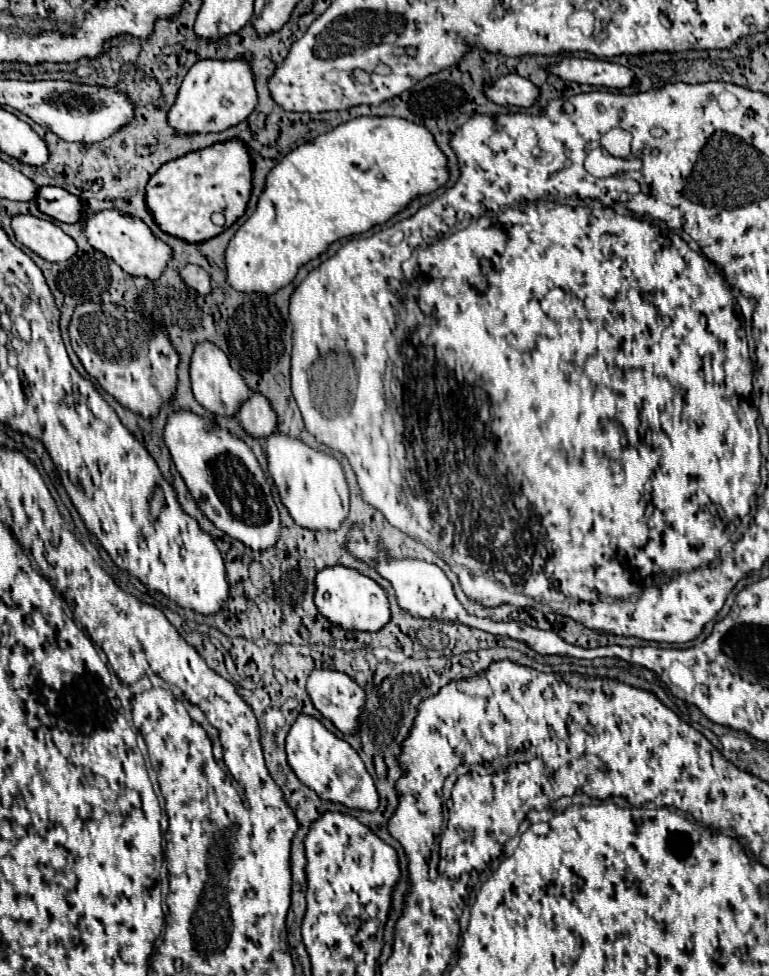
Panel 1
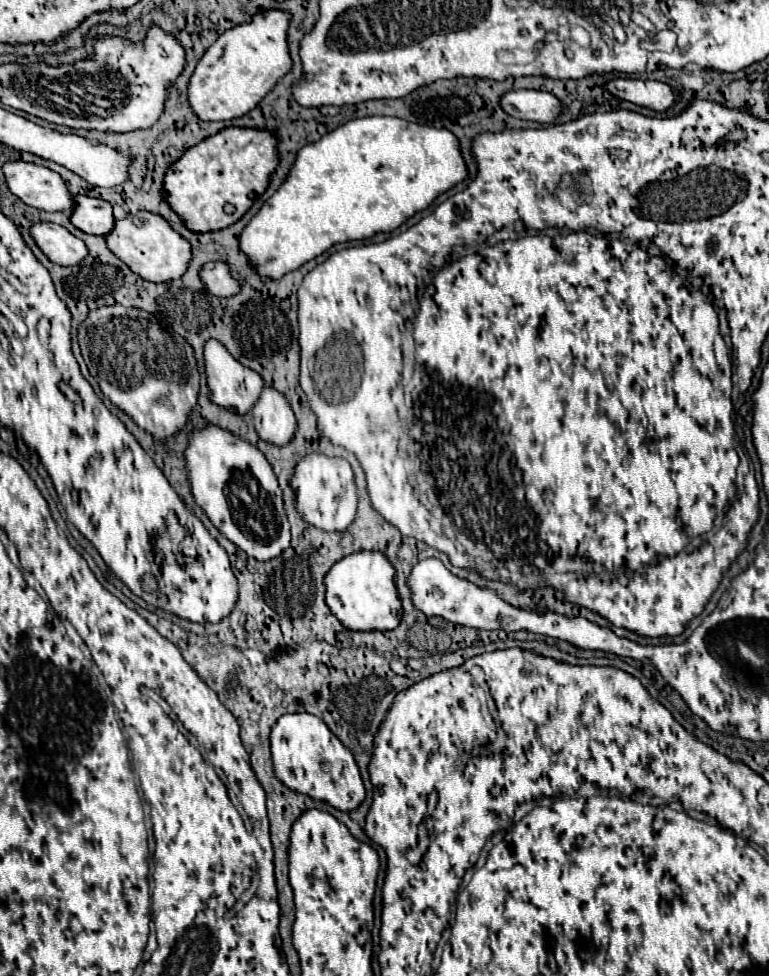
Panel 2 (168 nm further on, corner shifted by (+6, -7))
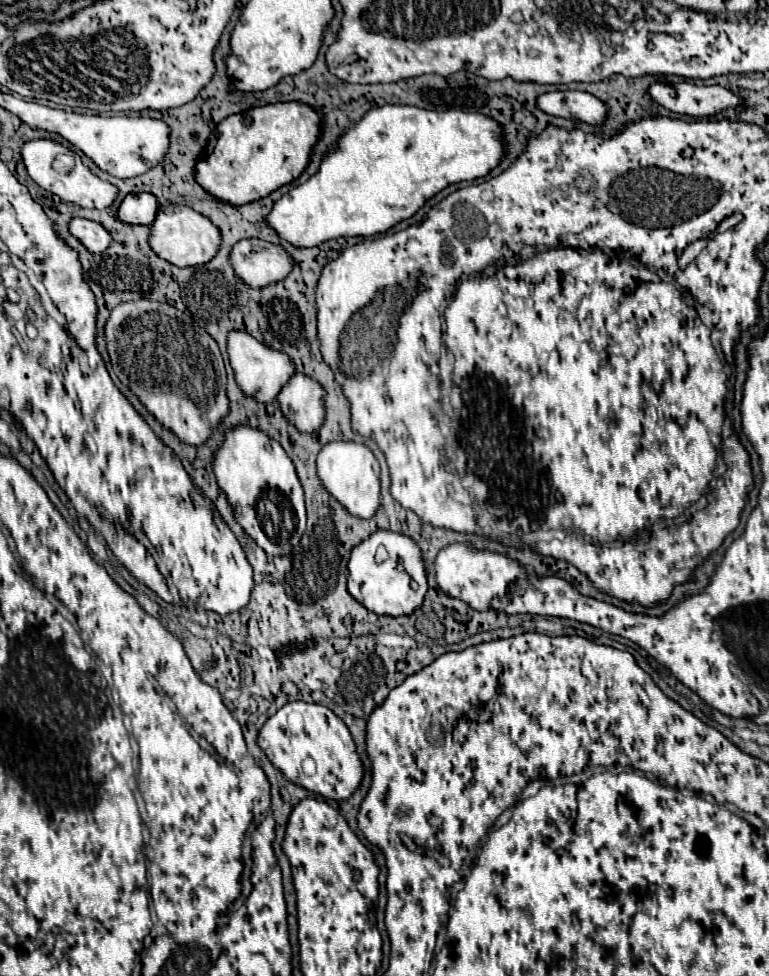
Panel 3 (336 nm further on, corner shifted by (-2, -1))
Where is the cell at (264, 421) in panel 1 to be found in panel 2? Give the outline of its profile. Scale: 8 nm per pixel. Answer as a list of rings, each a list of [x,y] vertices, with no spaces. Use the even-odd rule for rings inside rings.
[[[264,388],[260,400],[252,408],[254,426],[262,440],[276,446],[288,444],[296,434],[296,416],[286,396],[274,388]]]

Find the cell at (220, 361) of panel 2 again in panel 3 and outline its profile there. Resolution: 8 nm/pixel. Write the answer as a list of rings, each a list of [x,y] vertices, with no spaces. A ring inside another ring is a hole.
[[[232,330],[228,334],[228,358],[230,358],[230,366],[234,370],[234,378],[236,378],[236,384],[240,386],[240,390],[246,396],[252,396],[264,404],[274,402],[280,388],[294,374],[294,366],[290,364],[290,358],[284,352],[266,348],[266,344],[262,344],[256,338],[252,338],[250,334],[238,332],[238,330]]]

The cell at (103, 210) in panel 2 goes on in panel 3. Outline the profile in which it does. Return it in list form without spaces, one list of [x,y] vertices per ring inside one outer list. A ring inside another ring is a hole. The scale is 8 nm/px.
[[[128,194],[118,210],[116,210],[116,218],[124,224],[152,224],[154,216],[156,216],[158,204],[154,200],[154,196],[150,194]]]

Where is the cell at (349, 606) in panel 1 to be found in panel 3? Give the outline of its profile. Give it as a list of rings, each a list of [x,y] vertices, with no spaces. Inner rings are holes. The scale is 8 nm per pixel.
[[[378,530],[368,540],[360,542],[352,548],[348,560],[348,592],[354,600],[358,600],[364,608],[378,616],[410,616],[416,608],[422,606],[422,598],[428,590],[426,570],[422,562],[422,554],[414,540],[402,534]],[[384,544],[388,550],[388,560],[384,564],[376,564],[374,554],[378,546]]]

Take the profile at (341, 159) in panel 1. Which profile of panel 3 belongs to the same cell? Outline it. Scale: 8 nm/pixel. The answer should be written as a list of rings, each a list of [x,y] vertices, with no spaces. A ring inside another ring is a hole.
[[[414,106],[374,108],[366,112],[360,122],[344,130],[344,134],[336,140],[334,150],[324,156],[314,176],[274,202],[274,208],[266,216],[266,224],[294,248],[314,248],[340,236],[368,238],[384,234],[398,222],[414,216],[426,200],[436,196],[446,186],[486,176],[498,166],[500,156],[500,128],[488,116],[458,110],[430,112]]]

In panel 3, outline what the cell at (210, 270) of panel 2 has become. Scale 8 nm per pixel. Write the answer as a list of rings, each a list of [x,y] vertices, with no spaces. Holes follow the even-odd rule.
[[[240,240],[230,252],[230,264],[236,276],[250,288],[264,288],[284,280],[292,268],[284,248],[264,240]]]

